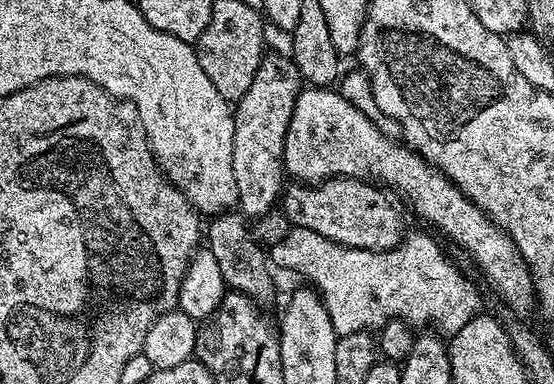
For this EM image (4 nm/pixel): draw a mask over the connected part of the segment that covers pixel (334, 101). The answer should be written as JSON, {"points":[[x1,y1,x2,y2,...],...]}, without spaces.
{"points":[[302,87,295,102,295,110,291,114,291,126,287,126,283,168,288,175,289,172,293,175,294,181,305,186,316,186,322,180,334,180,337,176,352,176,355,180,373,182,379,180,378,176,385,178,427,223,434,224,443,235,450,236,463,251,473,255,474,262,485,271,485,276,493,283,494,290,515,311,525,312,529,307,531,309,534,307,531,284,527,279,527,266,517,247,511,242,509,233,503,231,494,220,490,220,488,214,474,200,466,198,449,181,448,176,426,162,408,144,398,142,394,137,383,135,375,126,375,122,371,122,371,118,367,118,367,114,363,114,355,106,351,106,351,102,347,102,347,98,342,96,340,91,334,90,332,87]]}

